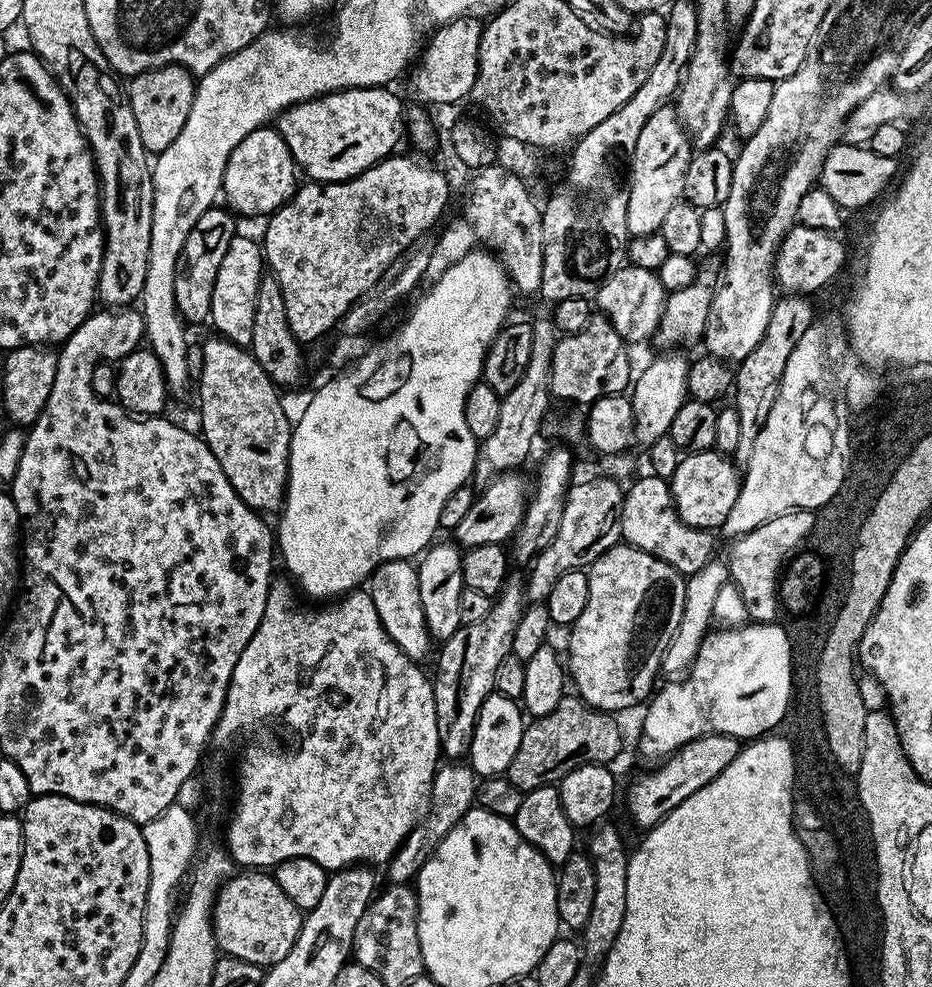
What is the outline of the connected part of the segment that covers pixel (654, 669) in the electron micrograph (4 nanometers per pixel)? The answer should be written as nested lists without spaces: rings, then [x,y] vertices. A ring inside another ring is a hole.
[[[627,542],[613,543],[610,550],[591,564],[587,573],[590,599],[586,601],[586,610],[582,610],[582,618],[571,625],[569,632],[572,633],[568,636],[566,660],[570,665],[570,680],[576,683],[575,691],[580,699],[604,712],[620,714],[623,708],[632,708],[639,700],[647,701],[653,695],[657,687],[656,675],[661,675],[664,667],[664,651],[682,622],[690,588],[684,585],[685,573],[681,569]]]

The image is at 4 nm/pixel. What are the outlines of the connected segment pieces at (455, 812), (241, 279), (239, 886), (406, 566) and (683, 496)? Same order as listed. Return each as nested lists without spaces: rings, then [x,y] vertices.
[[[444,762],[437,767],[428,812],[413,826],[408,837],[401,842],[399,850],[386,861],[388,884],[406,884],[415,881],[416,875],[431,858],[432,851],[440,845],[442,838],[446,838],[446,834],[450,834],[450,830],[454,830],[454,826],[458,826],[460,819],[477,803],[477,787],[478,777],[471,764]]]
[[[244,234],[236,235],[226,250],[226,258],[222,258],[222,266],[218,266],[218,278],[214,282],[212,295],[210,324],[220,331],[217,333],[223,339],[241,346],[251,345],[258,286],[265,272],[266,261],[261,245],[257,241],[255,244]]]
[[[240,870],[228,877],[220,886],[220,893],[216,895],[216,901],[212,907],[212,929],[216,935],[216,947],[223,955],[233,956],[234,958],[242,958],[246,962],[254,962],[261,966],[271,966],[282,962],[282,958],[286,958],[286,954],[290,954],[290,950],[294,946],[294,942],[300,933],[300,925],[302,923],[302,910],[294,903],[290,902],[290,898],[286,898],[286,890],[282,890],[282,886],[278,886],[275,875],[269,874],[264,870]]]
[[[391,560],[379,564],[370,577],[370,593],[374,602],[374,610],[378,610],[378,618],[386,630],[386,634],[412,660],[423,661],[428,647],[434,644],[430,635],[428,619],[424,617],[424,603],[420,593],[420,573],[415,563],[408,560]]]
[[[715,449],[687,453],[679,459],[670,483],[675,508],[679,512],[679,517],[688,525],[714,530],[723,527],[726,518],[730,516],[730,510],[733,509],[740,493],[742,478],[739,469],[736,470],[729,460],[729,457]]]

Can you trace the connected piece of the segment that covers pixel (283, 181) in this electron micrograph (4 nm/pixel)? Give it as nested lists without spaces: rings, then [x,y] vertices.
[[[275,127],[256,128],[238,144],[228,159],[222,196],[223,199],[228,199],[227,207],[241,217],[268,218],[295,196],[298,189],[296,176],[298,177],[296,159],[290,154],[286,142]]]

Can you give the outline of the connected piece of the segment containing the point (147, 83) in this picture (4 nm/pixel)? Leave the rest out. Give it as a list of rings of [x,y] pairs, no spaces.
[[[167,64],[131,77],[127,84],[126,96],[133,107],[134,119],[138,124],[146,152],[164,152],[174,142],[174,138],[178,138],[182,126],[186,126],[186,118],[190,118],[190,106],[194,102],[197,86],[193,73],[177,64]]]

